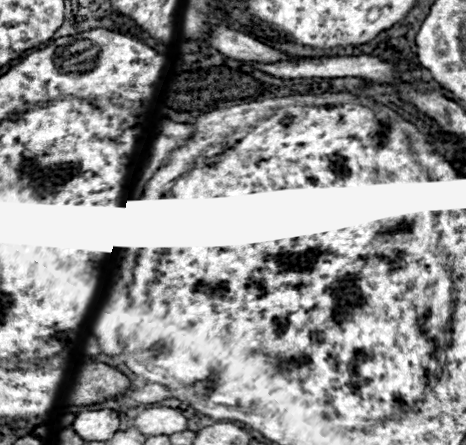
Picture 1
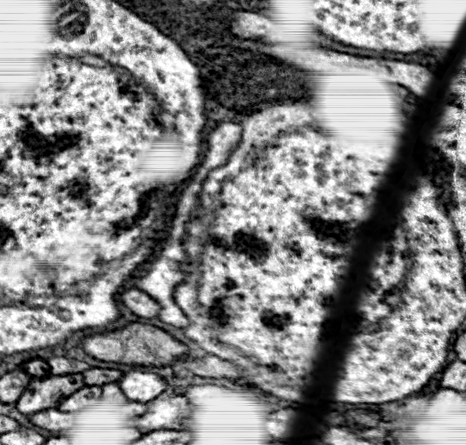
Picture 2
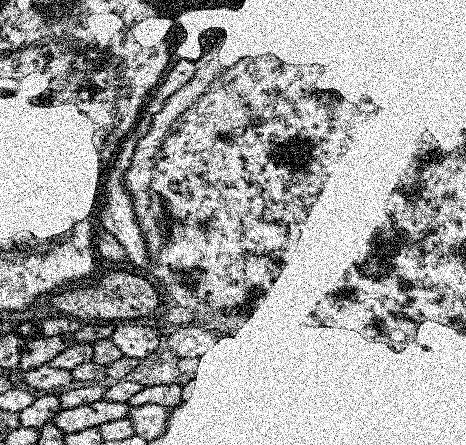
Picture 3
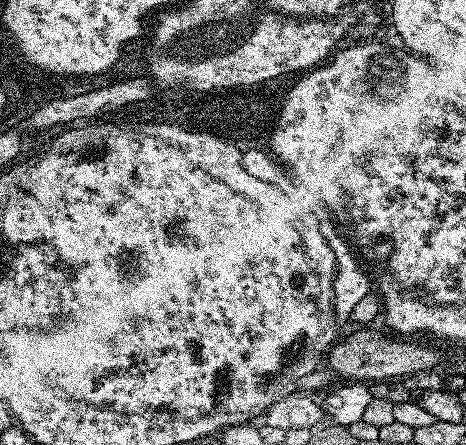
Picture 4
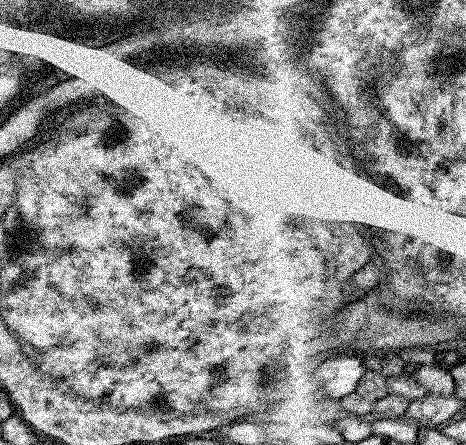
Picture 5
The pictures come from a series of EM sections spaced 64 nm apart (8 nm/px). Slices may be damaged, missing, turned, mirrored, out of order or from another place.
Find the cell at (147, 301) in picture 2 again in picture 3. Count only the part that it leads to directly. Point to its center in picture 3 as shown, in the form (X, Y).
(110, 249)

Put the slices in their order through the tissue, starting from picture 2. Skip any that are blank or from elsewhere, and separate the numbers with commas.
2, 1, 3, 4, 5

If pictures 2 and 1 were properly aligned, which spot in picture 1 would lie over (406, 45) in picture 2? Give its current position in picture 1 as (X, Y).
(365, 38)

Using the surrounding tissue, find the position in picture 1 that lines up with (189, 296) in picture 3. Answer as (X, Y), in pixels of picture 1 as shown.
(148, 373)

